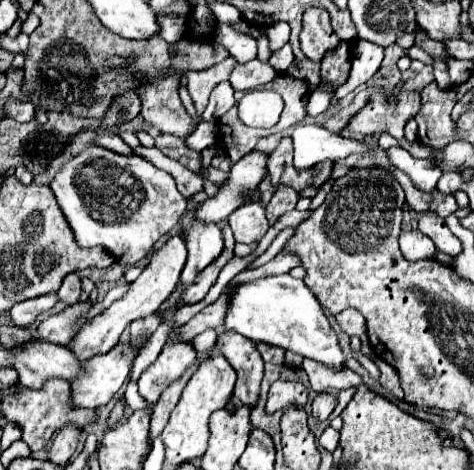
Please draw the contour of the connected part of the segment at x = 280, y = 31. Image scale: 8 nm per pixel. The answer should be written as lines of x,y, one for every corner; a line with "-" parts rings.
273,23
271,27
267,27
267,37
269,37
269,41
271,41
271,49
273,51
277,51
277,49
281,49
283,47
283,43
287,43
289,41
289,27
287,27
287,23

